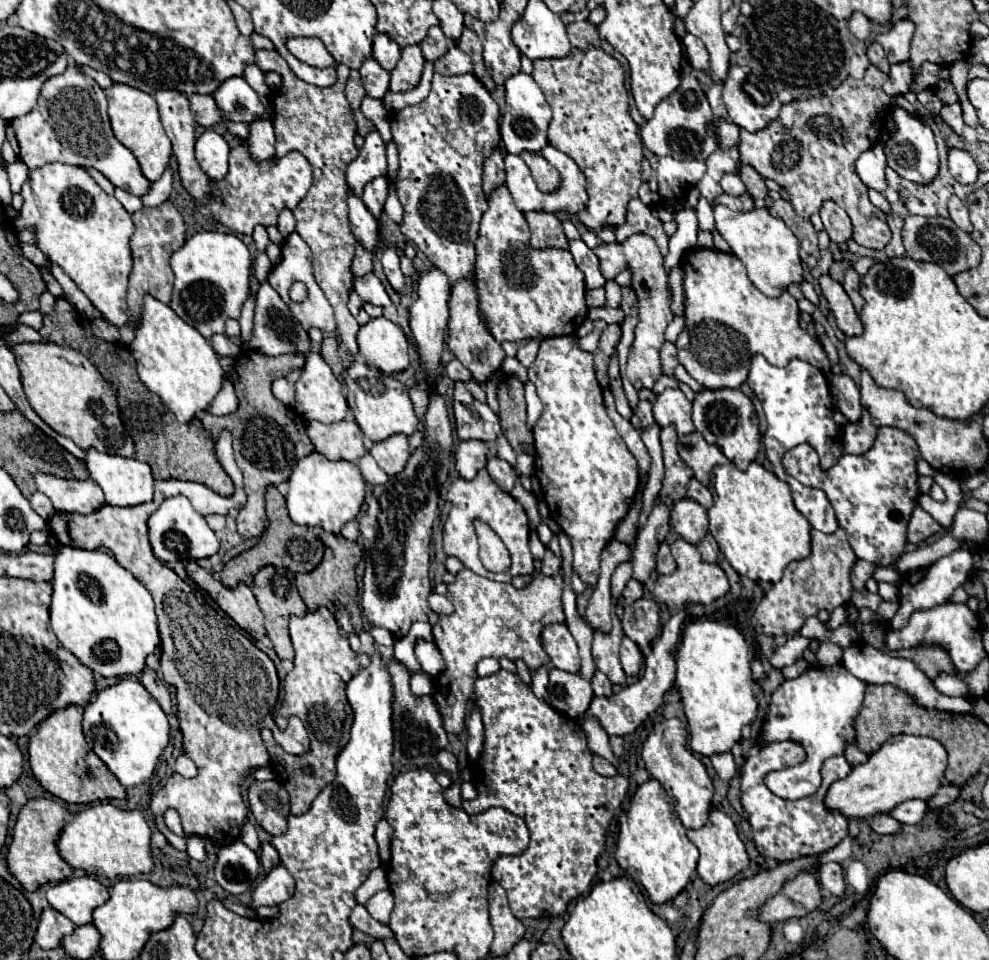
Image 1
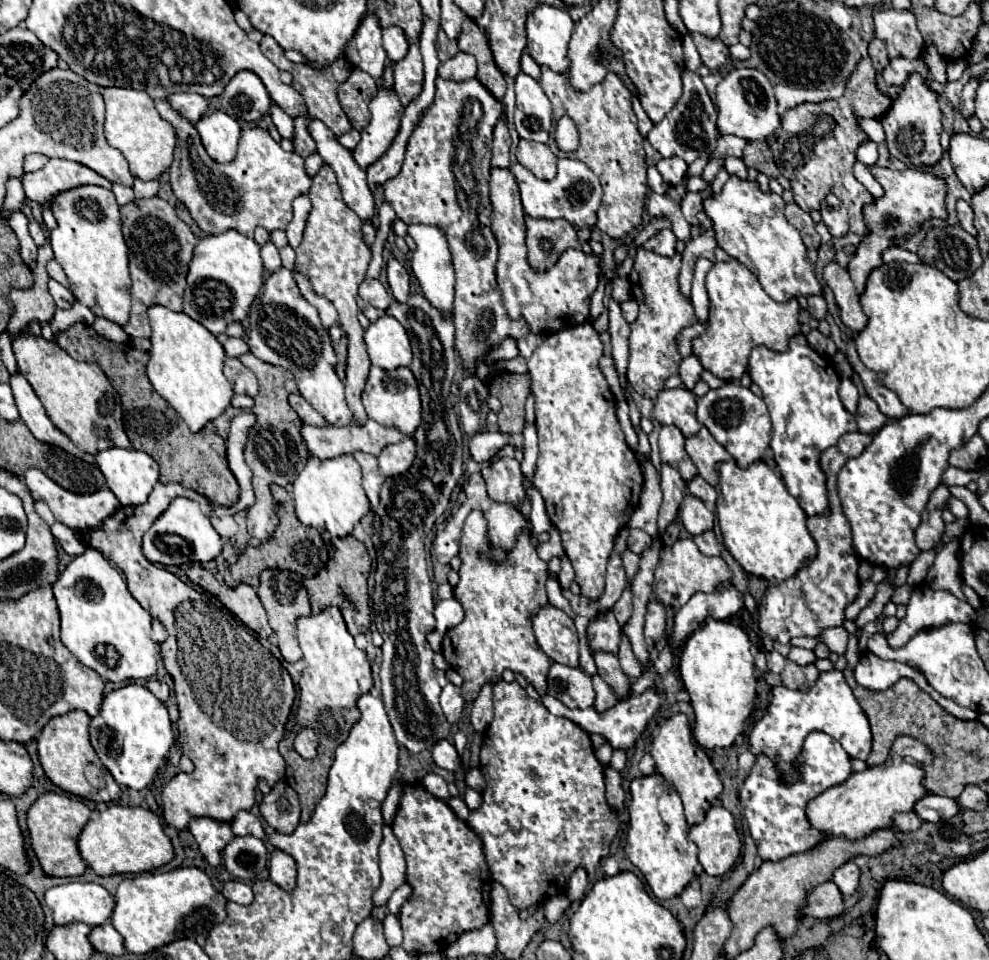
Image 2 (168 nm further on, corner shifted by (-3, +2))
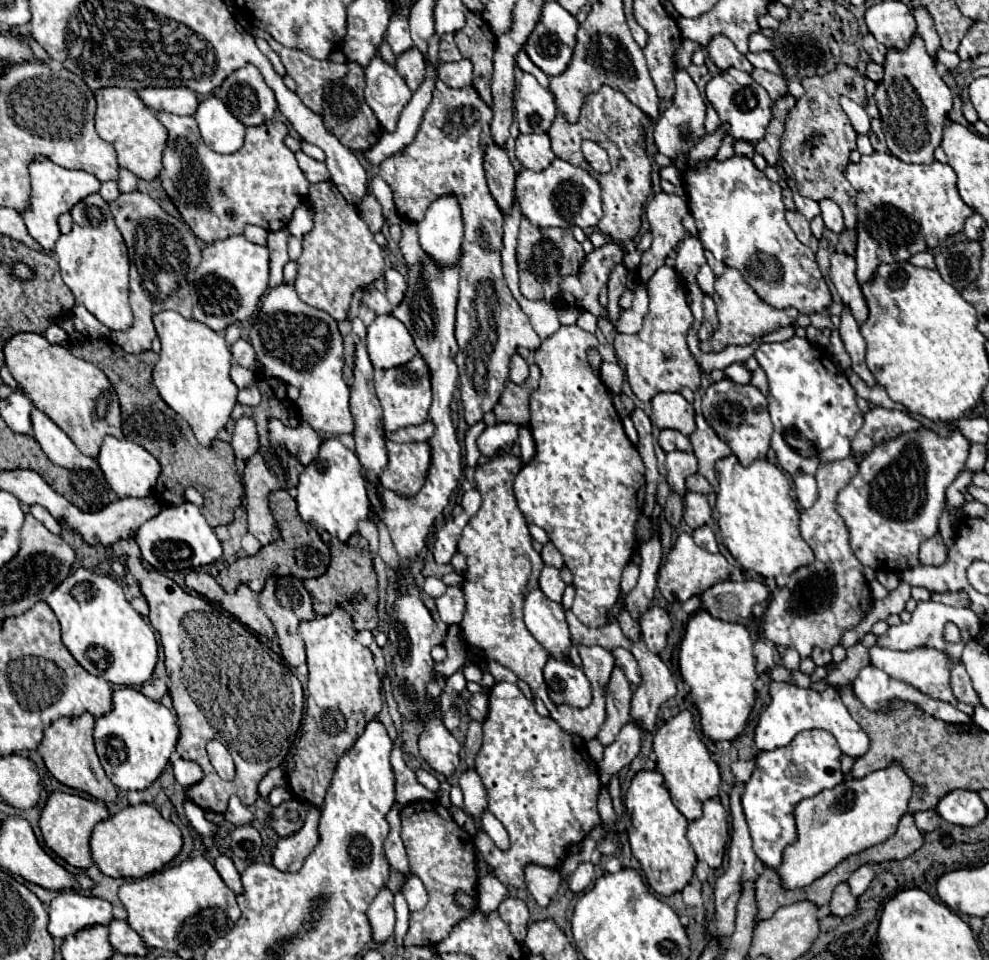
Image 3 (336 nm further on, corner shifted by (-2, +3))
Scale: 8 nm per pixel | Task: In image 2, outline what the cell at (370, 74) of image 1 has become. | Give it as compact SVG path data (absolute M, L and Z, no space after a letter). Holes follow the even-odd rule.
M366 12L362 16L356 34L346 44L344 56L346 60L350 60L352 66L368 72L374 80L382 76L388 56L382 46L382 28L374 12Z

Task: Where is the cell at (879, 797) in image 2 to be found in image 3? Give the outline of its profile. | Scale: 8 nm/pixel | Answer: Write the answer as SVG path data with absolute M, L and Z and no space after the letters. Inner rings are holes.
M899 761L873 771L863 779L849 779L815 797L803 799L795 811L797 843L785 849L785 859L777 869L787 889L801 889L813 879L831 871L841 859L885 841L897 829L899 819L907 813L913 791L913 779Z

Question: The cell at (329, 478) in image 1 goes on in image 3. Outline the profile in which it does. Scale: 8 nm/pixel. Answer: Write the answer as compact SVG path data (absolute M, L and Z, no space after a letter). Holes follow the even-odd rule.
M325 439L319 451L319 459L313 459L299 475L297 509L301 519L313 527L329 531L339 541L347 541L357 531L357 523L365 519L367 513L371 513L361 469L363 467L357 455L349 451L339 439Z

